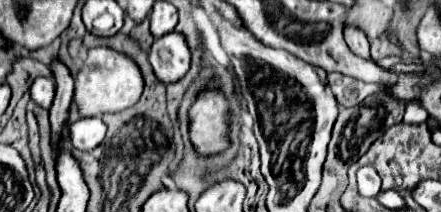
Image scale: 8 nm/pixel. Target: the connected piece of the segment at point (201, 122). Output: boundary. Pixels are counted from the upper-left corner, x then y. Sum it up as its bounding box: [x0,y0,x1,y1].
[190,90,228,154]

